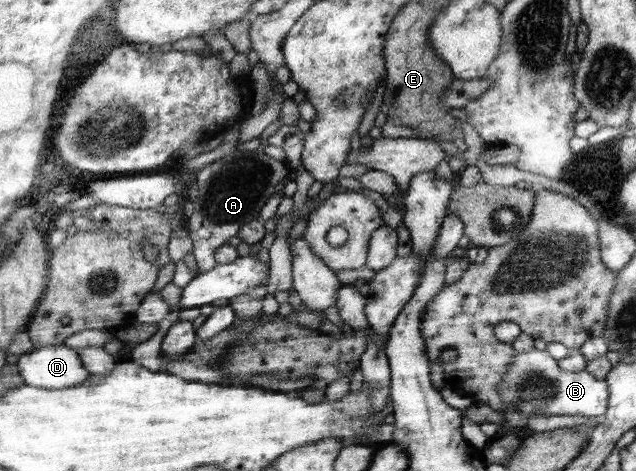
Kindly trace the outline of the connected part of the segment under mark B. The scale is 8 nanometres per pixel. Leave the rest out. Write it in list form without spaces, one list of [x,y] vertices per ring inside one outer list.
[[[538,349],[517,353],[514,361],[510,362],[510,367],[506,370],[502,381],[497,385],[497,390],[504,401],[504,409],[501,410],[503,414],[511,404],[521,411],[523,424],[519,428],[526,427],[531,415],[577,415],[601,418],[608,410],[608,398],[611,396],[608,382],[605,379],[599,380],[585,369],[582,371],[564,370],[559,365],[558,359],[553,358],[547,350],[539,351]]]

